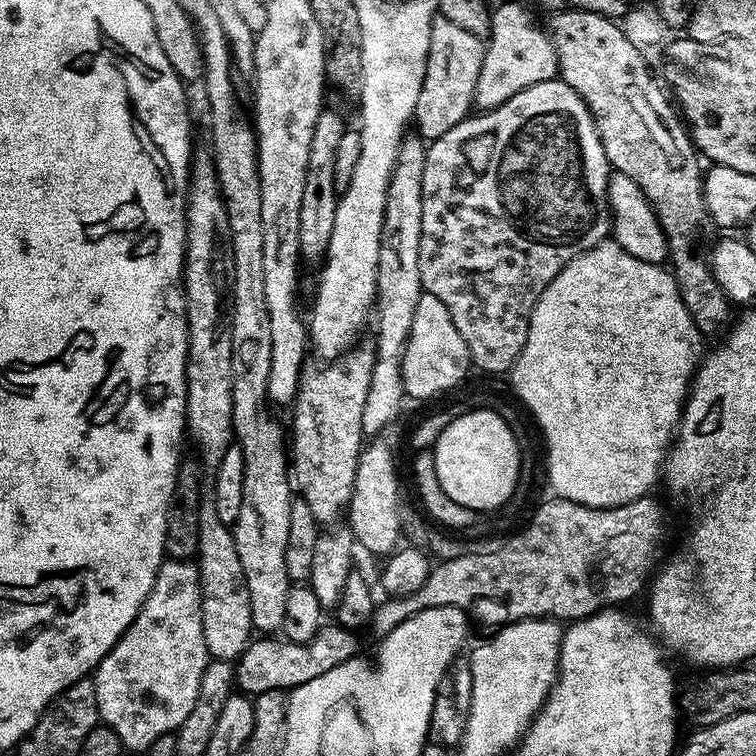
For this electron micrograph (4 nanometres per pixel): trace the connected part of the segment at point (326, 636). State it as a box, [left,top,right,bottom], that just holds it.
[235,622,360,698]

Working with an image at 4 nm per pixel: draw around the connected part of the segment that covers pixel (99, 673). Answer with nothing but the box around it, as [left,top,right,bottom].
[95,559,209,753]

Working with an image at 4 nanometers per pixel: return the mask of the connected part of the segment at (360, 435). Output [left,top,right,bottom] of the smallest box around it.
[290,339,376,526]

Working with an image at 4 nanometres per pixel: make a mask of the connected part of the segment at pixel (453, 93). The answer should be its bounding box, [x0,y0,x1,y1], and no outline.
[414,15,485,141]

